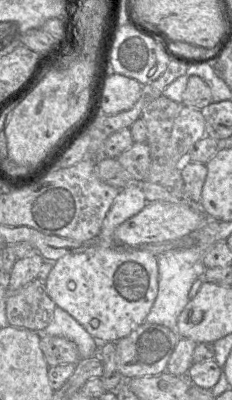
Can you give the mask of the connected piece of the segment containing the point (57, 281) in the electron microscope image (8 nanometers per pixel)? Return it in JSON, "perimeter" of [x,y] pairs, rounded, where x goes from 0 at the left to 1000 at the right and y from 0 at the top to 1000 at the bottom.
{"perimeter":[[[599,463],[522,473],[440,558],[418,615],[250,648],[194,703],[203,735],[241,765],[297,783],[427,858],[500,858],[629,805],[677,743],[681,640],[616,623],[491,610],[496,573],[629,510]]]}

